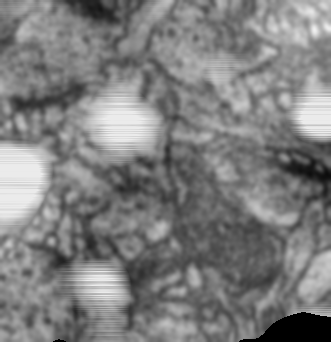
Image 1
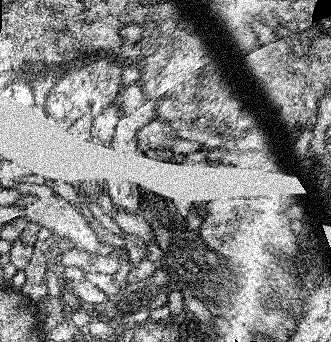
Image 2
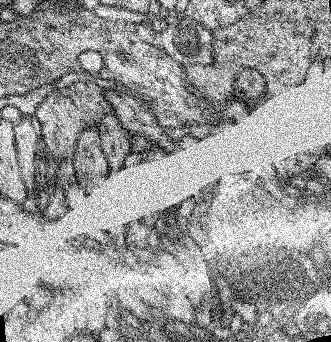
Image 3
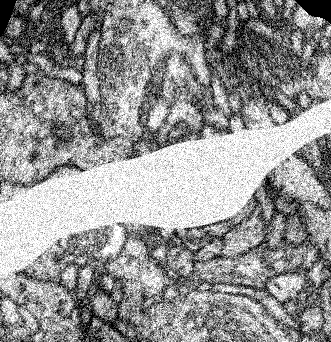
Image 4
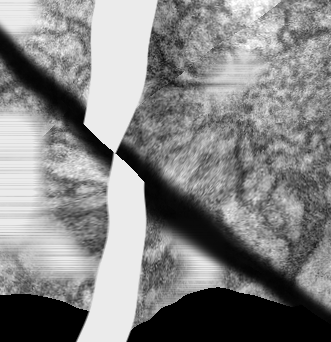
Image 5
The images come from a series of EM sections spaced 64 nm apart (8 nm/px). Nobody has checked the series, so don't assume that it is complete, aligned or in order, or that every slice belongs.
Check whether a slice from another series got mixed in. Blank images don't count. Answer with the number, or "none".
none

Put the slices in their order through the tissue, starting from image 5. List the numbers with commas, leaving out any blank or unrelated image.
5, 4, 3, 2, 1

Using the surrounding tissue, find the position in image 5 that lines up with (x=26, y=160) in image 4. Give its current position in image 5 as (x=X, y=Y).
(x=267, y=68)

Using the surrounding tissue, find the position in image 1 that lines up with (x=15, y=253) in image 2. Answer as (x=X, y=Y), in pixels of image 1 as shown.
(x=45, y=216)

